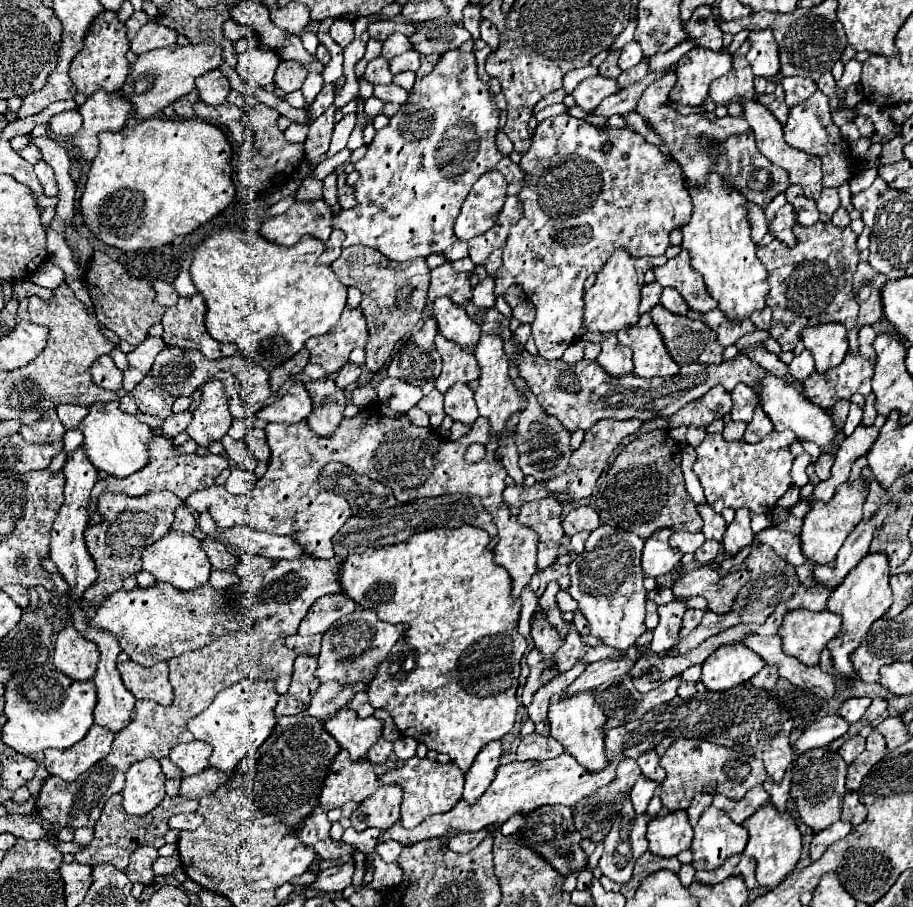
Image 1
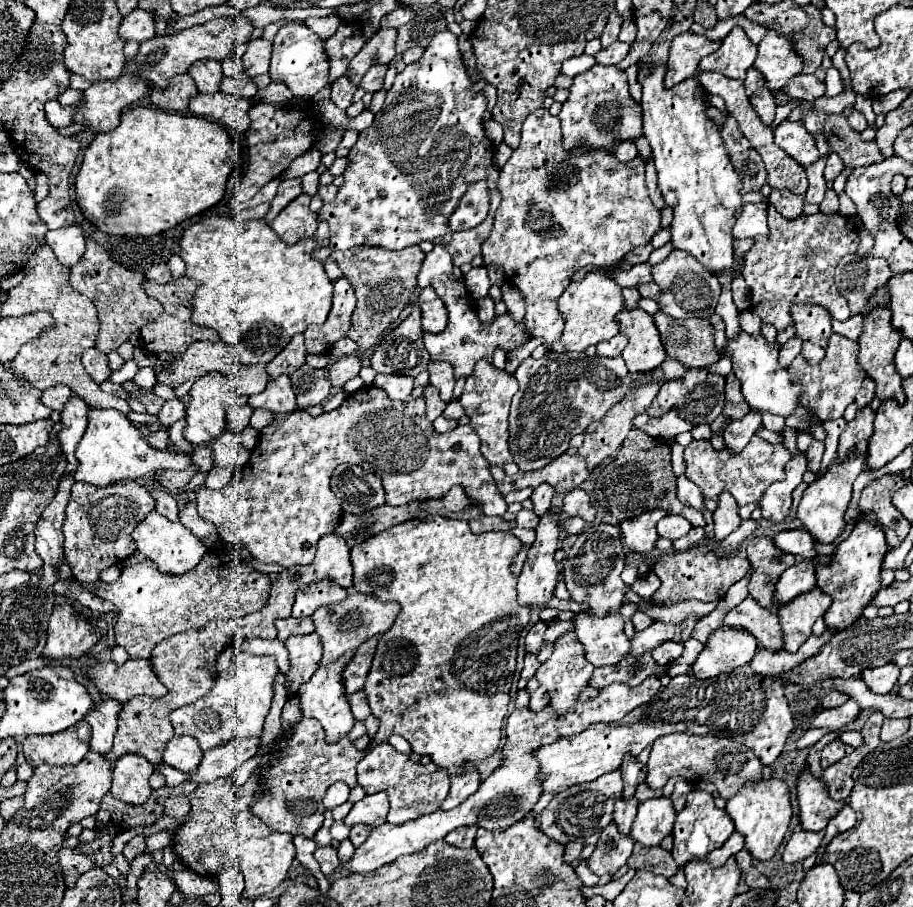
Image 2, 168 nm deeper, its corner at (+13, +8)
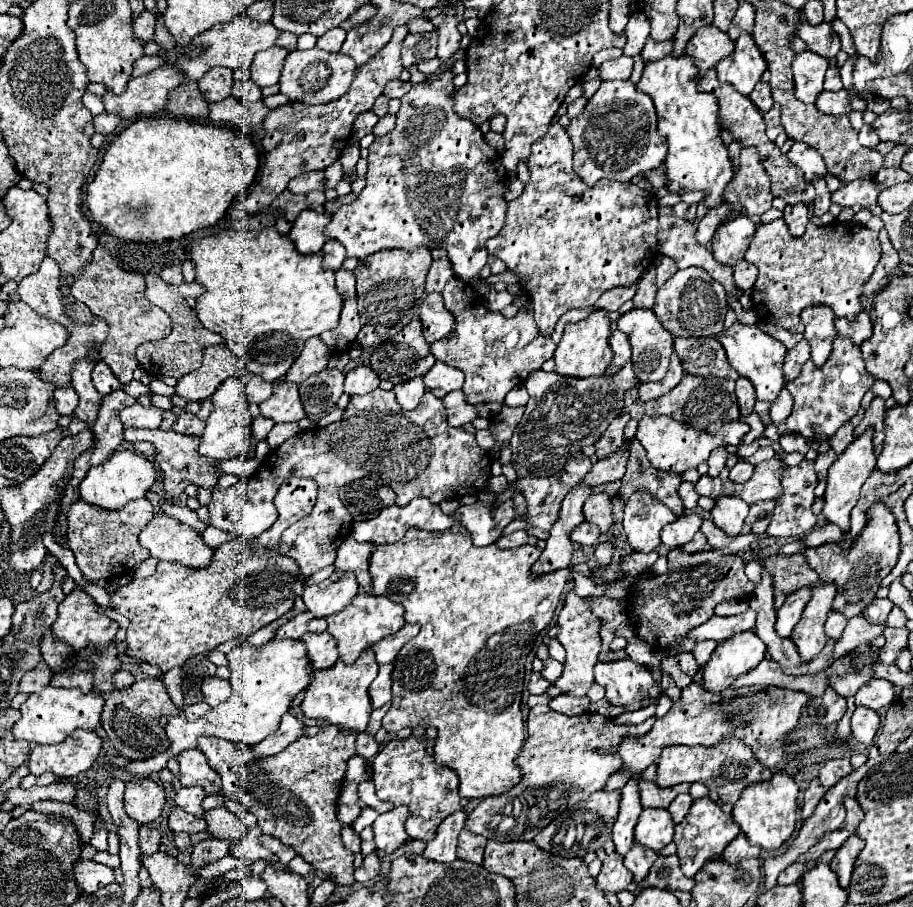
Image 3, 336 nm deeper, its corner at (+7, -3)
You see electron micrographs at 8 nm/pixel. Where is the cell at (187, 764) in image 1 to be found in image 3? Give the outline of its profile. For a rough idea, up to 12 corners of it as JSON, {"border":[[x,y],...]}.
{"border":[[198,748],[178,754],[182,786],[200,786],[210,796],[222,788]]}

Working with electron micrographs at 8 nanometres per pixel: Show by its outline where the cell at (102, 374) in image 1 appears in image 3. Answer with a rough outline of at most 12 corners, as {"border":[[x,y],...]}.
{"border":[[102,360],[92,370],[92,384],[100,394],[120,388],[110,366]]}

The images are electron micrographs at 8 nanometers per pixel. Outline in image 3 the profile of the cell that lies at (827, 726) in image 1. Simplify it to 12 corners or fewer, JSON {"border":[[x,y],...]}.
{"border":[[856,708],[854,740],[870,746],[880,726],[878,712]]}

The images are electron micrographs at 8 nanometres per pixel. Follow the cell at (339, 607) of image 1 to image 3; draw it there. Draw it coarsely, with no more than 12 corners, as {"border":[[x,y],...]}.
{"border":[[354,572],[304,590],[306,610],[326,618],[358,594]]}

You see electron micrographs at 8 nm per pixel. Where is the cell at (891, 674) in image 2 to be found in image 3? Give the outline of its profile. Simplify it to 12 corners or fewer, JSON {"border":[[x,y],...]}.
{"border":[[872,678],[856,692],[856,706],[882,710],[894,700],[888,680]]}

